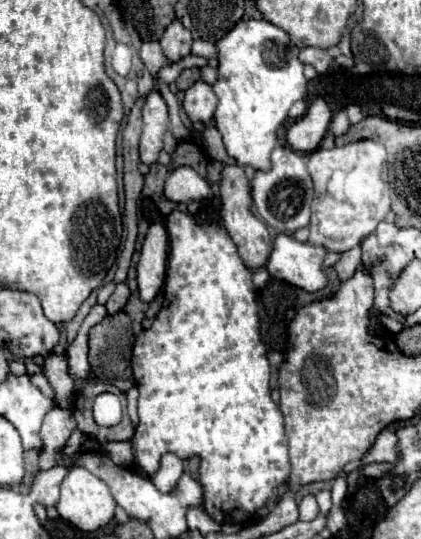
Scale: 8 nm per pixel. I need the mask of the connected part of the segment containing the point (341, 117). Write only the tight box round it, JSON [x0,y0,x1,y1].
[330,110,350,136]

